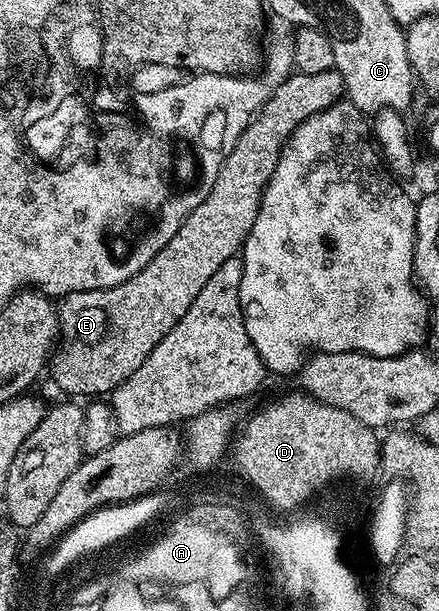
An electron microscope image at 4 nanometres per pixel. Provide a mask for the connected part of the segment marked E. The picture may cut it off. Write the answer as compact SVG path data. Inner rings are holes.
M336 70L323 74L294 71L292 76L288 76L276 88L273 97L257 111L243 134L239 134L235 146L217 171L213 188L207 198L203 198L203 202L199 202L199 206L191 210L175 238L171 238L167 246L158 248L149 256L147 266L142 272L114 288L83 290L60 297L57 304L59 343L47 361L47 372L53 375L54 382L69 395L66 397L101 398L104 397L101 396L104 392L105 395L112 394L120 384L131 378L131 374L135 374L135 370L139 370L139 366L143 366L143 362L147 362L151 350L155 350L155 346L159 346L159 342L163 342L163 338L171 334L179 318L183 318L183 314L191 310L191 302L199 298L199 290L207 286L207 278L211 278L211 274L215 274L215 270L219 270L223 262L234 259L245 247L247 234L251 234L251 226L255 226L265 188L275 174L275 166L290 134L303 122L307 122L307 118L327 110L327 106L336 104L344 96L345 83Z

